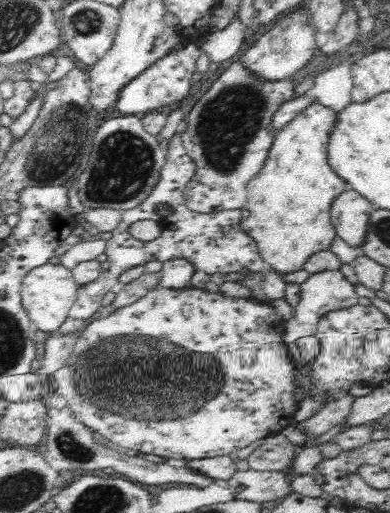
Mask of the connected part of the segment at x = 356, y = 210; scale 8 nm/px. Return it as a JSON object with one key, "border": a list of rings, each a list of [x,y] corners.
{"border":[[[357,191],[341,193],[330,213],[336,236],[353,247],[361,248],[366,241],[369,217],[374,209],[374,205],[365,201]]]}

